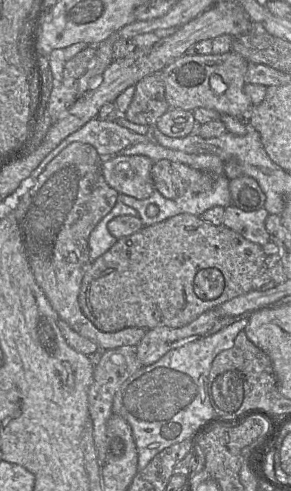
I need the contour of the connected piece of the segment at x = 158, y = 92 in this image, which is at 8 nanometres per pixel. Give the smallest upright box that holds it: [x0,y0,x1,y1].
[124,71,170,127]

